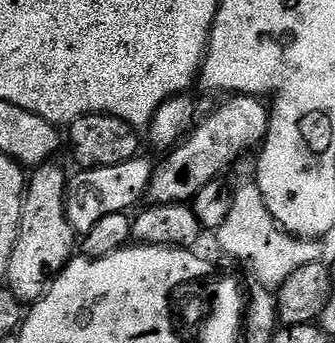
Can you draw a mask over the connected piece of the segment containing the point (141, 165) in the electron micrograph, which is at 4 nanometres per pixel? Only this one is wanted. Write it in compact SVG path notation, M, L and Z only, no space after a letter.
M144 155L133 157L127 163L119 163L115 167L99 167L98 169L81 169L67 185L65 210L73 232L84 235L91 231L99 219L107 215L129 211L137 200L144 198L152 178L154 162L149 162Z

